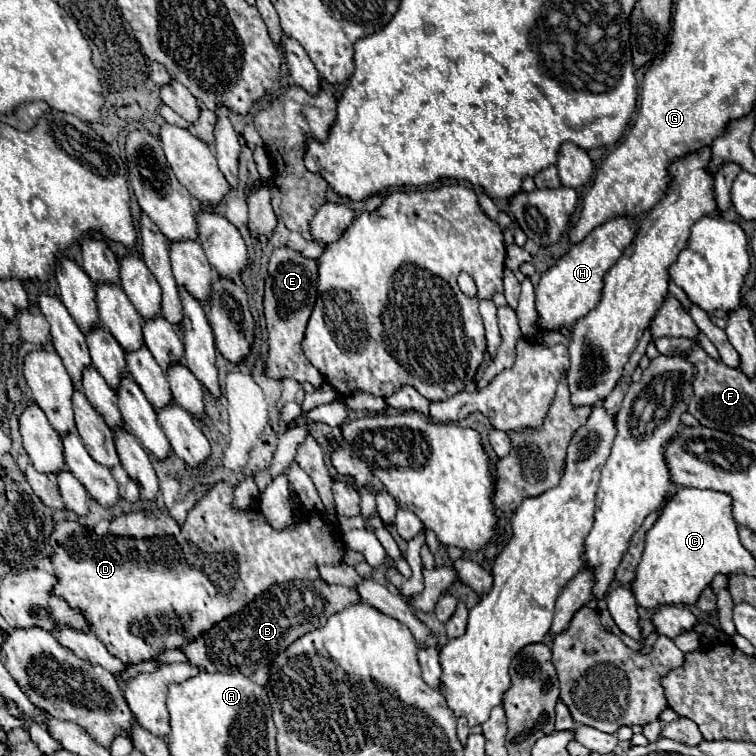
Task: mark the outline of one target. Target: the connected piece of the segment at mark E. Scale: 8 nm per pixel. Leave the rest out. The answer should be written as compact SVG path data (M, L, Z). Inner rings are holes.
M281 246L275 248L269 260L269 276L265 280L265 318L269 330L269 358L267 376L271 378L295 378L299 382L311 382L319 386L323 382L317 368L305 358L301 340L305 334L307 320L313 312L317 298L317 260L305 258L301 252Z

